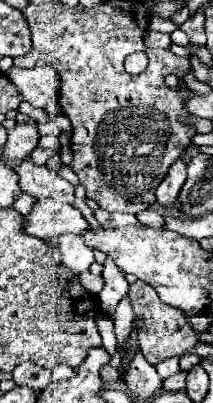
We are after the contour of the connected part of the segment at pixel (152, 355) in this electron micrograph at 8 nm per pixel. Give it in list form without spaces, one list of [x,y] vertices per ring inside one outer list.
[[[135,281],[133,285],[129,285],[129,297],[133,303],[133,311],[135,315],[143,317],[143,327],[139,331],[139,349],[145,355],[145,359],[155,365],[163,359],[175,357],[175,355],[183,355],[187,353],[195,343],[197,343],[197,333],[191,329],[191,325],[187,323],[185,313],[181,313],[177,307],[171,307],[167,303],[163,303],[157,295],[157,291],[143,281]]]

